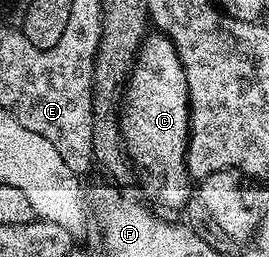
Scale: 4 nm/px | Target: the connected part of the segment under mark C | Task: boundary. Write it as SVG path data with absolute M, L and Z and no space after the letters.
M153 32L146 37L137 52L137 60L133 64L129 81L125 83L123 105L121 107L121 136L125 144L125 152L136 177L141 177L141 186L145 194L153 202L166 206L169 210L184 211L186 204L194 197L195 186L189 176L189 85L181 58L177 54L173 42L168 36Z

